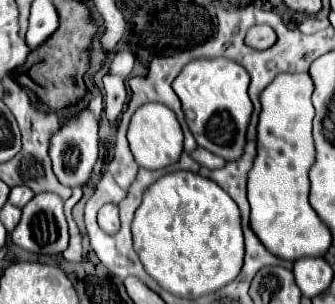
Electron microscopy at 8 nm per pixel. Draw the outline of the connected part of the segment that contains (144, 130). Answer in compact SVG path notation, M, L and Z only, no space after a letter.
M150 102L140 106L128 126L128 144L130 144L130 152L134 156L134 160L138 162L138 166L148 168L148 170L156 170L156 168L164 168L168 164L174 164L180 154L182 154L182 128L176 120L176 114L158 102Z

